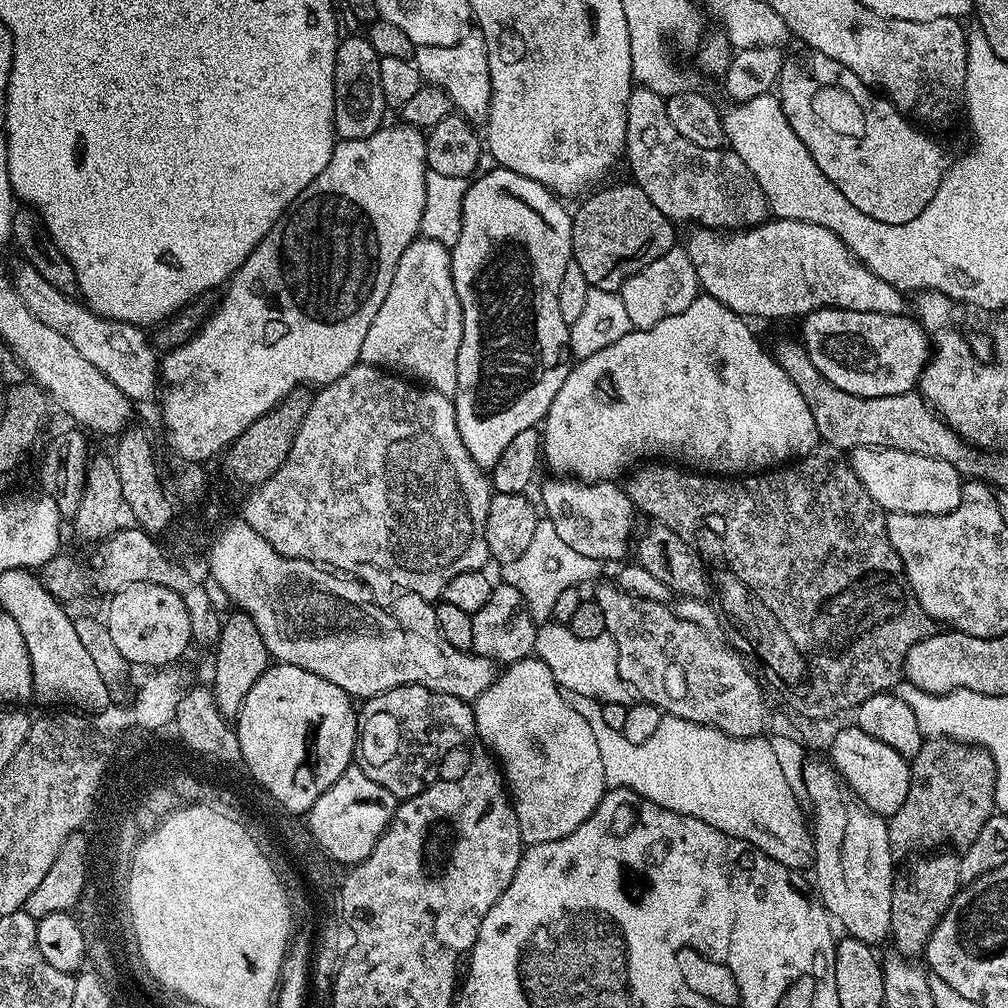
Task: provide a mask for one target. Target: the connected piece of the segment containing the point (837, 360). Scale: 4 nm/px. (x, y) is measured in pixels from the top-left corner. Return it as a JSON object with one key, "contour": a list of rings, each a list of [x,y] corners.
{"contour":[[[819,308],[803,317],[799,335],[810,362],[846,394],[882,398],[911,392],[928,364],[930,337],[911,315]]]}

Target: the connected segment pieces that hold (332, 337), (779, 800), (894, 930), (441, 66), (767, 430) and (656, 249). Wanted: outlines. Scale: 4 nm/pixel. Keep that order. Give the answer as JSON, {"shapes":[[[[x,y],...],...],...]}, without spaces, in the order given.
{"shapes":[[[[396,122],[396,125],[394,125],[394,126],[393,126],[393,128],[388,128],[388,127],[389,127],[389,126],[381,126],[381,127],[380,127],[380,128],[379,128],[379,130],[378,130],[378,131],[377,131],[377,132],[375,132],[375,133],[374,133],[374,134],[370,134],[370,138],[362,138],[362,139],[361,139],[361,140],[340,140],[340,141],[339,141],[339,142],[338,142],[338,143],[336,143],[336,145],[335,145],[335,146],[334,146],[334,150],[333,150],[333,151],[332,151],[332,153],[331,153],[331,154],[330,154],[330,162],[326,162],[326,170],[322,170],[322,174],[318,174],[318,178],[314,178],[314,182],[310,182],[310,186],[306,186],[306,190],[302,190],[302,194],[301,194],[301,195],[300,195],[300,197],[299,197],[299,198],[298,198],[298,199],[297,199],[297,200],[295,200],[295,201],[294,201],[294,203],[293,203],[293,204],[292,204],[292,205],[290,205],[290,207],[288,207],[288,209],[287,209],[287,210],[285,210],[285,212],[284,212],[284,216],[283,216],[283,217],[282,217],[282,219],[280,219],[280,221],[278,221],[278,223],[276,223],[276,224],[275,224],[275,225],[274,225],[274,226],[273,226],[273,228],[271,228],[271,230],[269,230],[269,231],[268,231],[268,233],[267,233],[267,234],[266,234],[266,238],[262,238],[262,242],[258,242],[258,246],[257,246],[257,247],[256,247],[256,248],[255,248],[255,249],[254,249],[254,251],[253,251],[253,252],[252,252],[252,253],[251,253],[251,254],[250,254],[250,258],[246,258],[246,262],[245,262],[245,263],[244,263],[244,264],[243,264],[243,266],[241,266],[241,268],[239,268],[239,270],[238,270],[238,271],[236,271],[236,273],[235,273],[235,274],[233,274],[233,276],[232,276],[232,279],[231,279],[231,280],[229,280],[229,281],[227,281],[227,284],[226,284],[226,289],[227,289],[227,288],[228,288],[228,293],[226,293],[226,294],[225,294],[225,296],[224,296],[224,301],[222,301],[222,302],[221,302],[221,304],[218,304],[218,307],[217,307],[217,308],[216,308],[216,309],[215,309],[215,311],[213,311],[213,312],[212,312],[212,313],[211,313],[211,315],[209,315],[209,318],[208,318],[208,320],[207,320],[207,322],[206,322],[206,323],[205,323],[205,324],[204,324],[204,326],[203,326],[203,328],[201,328],[201,330],[200,330],[200,332],[199,332],[199,333],[198,333],[198,335],[197,335],[197,336],[195,336],[195,337],[194,337],[194,339],[193,339],[193,340],[192,340],[192,341],[190,341],[190,342],[189,342],[189,343],[188,343],[188,344],[183,344],[183,345],[182,345],[182,347],[181,347],[181,348],[174,348],[174,349],[172,349],[172,351],[171,351],[171,352],[169,352],[169,353],[167,353],[167,355],[165,355],[165,356],[164,356],[164,357],[163,357],[163,359],[161,359],[161,360],[160,360],[160,361],[159,361],[159,364],[158,364],[158,401],[159,401],[159,400],[160,400],[160,416],[161,416],[161,418],[162,418],[162,419],[164,419],[164,428],[165,428],[165,430],[166,430],[166,431],[168,431],[168,448],[169,448],[169,450],[170,450],[170,451],[172,451],[172,452],[173,452],[173,454],[174,454],[174,455],[176,455],[176,456],[177,456],[177,458],[178,458],[178,459],[180,459],[180,460],[192,460],[192,461],[188,461],[188,462],[200,462],[200,461],[196,461],[196,460],[208,460],[208,459],[210,459],[210,458],[211,458],[211,456],[216,456],[216,455],[217,455],[217,456],[216,456],[216,457],[219,457],[219,456],[220,456],[220,455],[221,455],[221,453],[223,453],[223,452],[224,452],[224,451],[225,451],[225,449],[227,449],[227,447],[228,447],[228,445],[229,445],[229,444],[232,444],[232,443],[233,443],[233,442],[235,442],[235,441],[236,441],[236,440],[237,440],[237,438],[238,438],[238,437],[240,437],[240,435],[241,435],[241,434],[242,434],[242,430],[246,430],[246,428],[247,428],[247,427],[248,427],[248,426],[250,426],[250,424],[251,424],[251,423],[252,423],[252,422],[258,422],[258,418],[262,418],[262,417],[263,417],[263,416],[265,416],[265,415],[266,415],[266,413],[268,413],[268,412],[269,412],[269,410],[271,410],[271,408],[273,408],[273,407],[274,407],[274,405],[275,405],[275,404],[280,404],[280,403],[281,403],[281,402],[283,402],[283,401],[284,401],[284,400],[285,400],[285,399],[286,399],[286,398],[287,398],[287,397],[288,397],[288,395],[289,395],[289,394],[290,394],[290,393],[292,393],[292,392],[294,392],[294,391],[297,391],[297,390],[300,390],[300,389],[303,389],[303,388],[304,388],[304,387],[305,387],[305,386],[312,386],[312,385],[308,385],[308,384],[316,384],[316,385],[315,385],[315,386],[323,386],[323,385],[325,385],[325,384],[330,384],[330,383],[332,383],[332,382],[334,382],[334,381],[335,381],[335,380],[337,380],[337,379],[338,379],[338,378],[342,378],[342,374],[346,374],[346,370],[350,370],[350,369],[351,369],[351,368],[353,368],[353,366],[354,366],[354,365],[356,365],[356,364],[357,364],[357,362],[358,362],[358,361],[359,361],[359,358],[360,358],[360,351],[361,351],[361,350],[362,350],[362,342],[363,342],[363,340],[364,340],[364,339],[366,339],[366,330],[370,330],[370,322],[374,322],[374,314],[378,314],[378,306],[382,306],[382,302],[383,302],[383,300],[385,300],[385,298],[386,298],[386,290],[390,290],[390,282],[394,282],[394,270],[398,270],[398,269],[399,269],[399,268],[400,268],[400,267],[399,267],[399,266],[398,266],[398,258],[402,258],[402,254],[403,254],[403,253],[404,253],[404,251],[405,251],[405,250],[406,250],[406,246],[410,246],[410,245],[411,245],[411,244],[413,244],[413,243],[414,243],[414,241],[415,241],[415,240],[416,240],[416,239],[417,239],[417,237],[419,237],[419,236],[420,236],[420,223],[421,223],[421,222],[422,222],[422,214],[423,214],[423,213],[424,213],[424,207],[425,207],[425,206],[426,206],[426,174],[427,174],[427,173],[428,173],[428,172],[429,172],[429,169],[428,169],[428,164],[427,164],[427,156],[426,156],[426,148],[427,148],[427,142],[426,142],[426,140],[425,140],[425,137],[426,137],[426,136],[425,136],[425,133],[424,133],[424,132],[423,132],[423,131],[421,131],[421,129],[419,129],[419,128],[414,128],[414,127],[412,127],[412,125],[410,125],[410,124],[405,124],[405,123],[403,123],[403,122]]],[[[564,692],[564,702],[571,704],[586,718],[586,722],[590,722],[590,730],[594,730],[594,738],[598,738],[598,755],[602,758],[602,770],[604,771],[604,782],[608,788],[629,788],[638,794],[642,794],[642,798],[646,798],[650,803],[662,806],[666,810],[674,810],[678,814],[686,814],[698,818],[702,822],[706,822],[710,826],[714,826],[718,830],[722,830],[722,834],[730,834],[739,840],[745,840],[750,846],[762,850],[762,854],[766,854],[771,860],[782,862],[782,866],[793,870],[801,870],[813,863],[812,854],[812,833],[810,831],[809,821],[806,819],[806,812],[802,809],[801,801],[796,800],[794,793],[790,790],[789,785],[785,781],[781,767],[777,763],[777,755],[771,749],[771,742],[768,738],[753,738],[750,740],[739,740],[730,734],[726,734],[717,728],[710,726],[702,726],[698,722],[688,722],[686,718],[678,718],[677,716],[665,715],[662,722],[658,722],[658,730],[654,730],[654,735],[646,738],[646,742],[629,742],[625,738],[623,732],[618,730],[610,730],[610,726],[606,726],[606,721],[602,718],[602,707],[597,701],[586,698],[586,694],[574,694],[573,692]]],[[[952,850],[937,852],[940,852],[937,856],[921,855],[916,858],[921,860],[914,861],[892,882],[890,944],[895,951],[909,958],[923,957],[926,946],[930,942],[930,934],[934,934],[936,929],[936,923],[944,917],[950,902],[962,887],[959,855]]],[[[469,31],[454,46],[417,47],[414,63],[424,82],[441,88],[447,94],[453,109],[469,122],[487,121],[492,91],[490,90],[490,62],[486,54],[484,37],[479,31]]],[[[700,294],[694,302],[690,302],[690,306],[686,306],[686,310],[682,310],[682,314],[674,314],[674,318],[662,318],[658,326],[627,332],[622,338],[618,338],[618,342],[610,342],[606,350],[598,350],[598,354],[590,354],[590,358],[585,360],[576,360],[570,374],[566,374],[566,382],[562,382],[562,390],[554,394],[554,402],[550,402],[550,410],[542,421],[543,463],[549,464],[556,471],[553,473],[567,474],[577,480],[589,482],[615,481],[620,478],[616,476],[623,477],[633,466],[649,458],[667,458],[677,465],[687,466],[701,474],[739,478],[745,474],[760,474],[765,470],[775,470],[789,462],[799,460],[801,456],[811,454],[818,446],[814,414],[810,414],[806,398],[798,394],[798,386],[790,382],[786,370],[778,366],[771,351],[760,345],[759,338],[752,333],[752,328],[748,324],[751,323],[745,317],[739,316],[722,302],[718,302],[710,295]]],[[[627,183],[591,193],[573,213],[573,263],[581,267],[591,288],[619,291],[626,278],[668,253],[677,243],[675,223],[662,214],[641,187]]]]}

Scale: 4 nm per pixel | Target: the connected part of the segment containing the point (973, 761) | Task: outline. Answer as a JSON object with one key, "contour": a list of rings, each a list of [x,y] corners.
{"contour":[[[938,736],[935,738],[925,739],[924,745],[922,747],[920,747],[920,749],[918,750],[918,754],[916,756],[911,757],[910,763],[911,763],[912,769],[910,770],[910,788],[908,790],[906,790],[906,802],[902,802],[902,806],[898,806],[898,810],[895,812],[895,814],[887,817],[888,833],[890,834],[890,846],[892,847],[893,853],[895,853],[895,855],[897,857],[900,857],[900,856],[906,855],[907,852],[916,852],[917,851],[916,853],[919,853],[921,850],[924,850],[924,849],[919,850],[919,848],[924,848],[927,846],[927,844],[940,844],[940,845],[936,845],[936,846],[956,846],[956,845],[952,845],[952,844],[960,844],[959,846],[967,846],[970,842],[974,842],[974,838],[978,838],[978,830],[982,830],[982,826],[986,826],[986,822],[997,811],[997,807],[996,807],[996,767],[994,766],[994,758],[992,757],[992,755],[990,755],[990,753],[988,753],[988,751],[986,751],[985,748],[979,747],[977,745],[964,744],[960,740],[949,740],[948,737],[946,737],[946,736]]]}

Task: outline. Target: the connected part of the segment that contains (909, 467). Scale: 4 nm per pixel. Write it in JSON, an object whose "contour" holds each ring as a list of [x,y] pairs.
{"contour":[[[854,448],[850,452],[850,463],[854,474],[858,474],[858,482],[866,486],[866,494],[870,494],[885,513],[946,514],[959,506],[964,493],[965,481],[960,471],[950,466],[950,462],[926,454],[893,448]]]}

